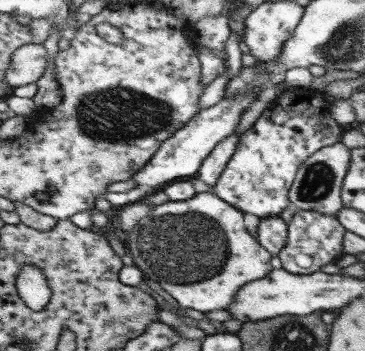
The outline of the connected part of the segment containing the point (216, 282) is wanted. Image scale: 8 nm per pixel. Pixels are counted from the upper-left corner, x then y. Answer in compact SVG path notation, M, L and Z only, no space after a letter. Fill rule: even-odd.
M209 192L196 193L191 199L183 201L168 200L153 208L153 211L143 217L141 221L134 227L133 231L128 233L128 247L127 250L132 254L136 261L136 267L143 273L144 278L151 279L157 282L162 289L168 292L183 308L195 309L201 311L203 314L207 311L219 311L219 309L226 310L231 304L234 304L237 292L245 284L253 280L263 279L267 275L272 273L273 267L271 267L272 253L261 245L261 242L247 229L245 225L245 213L243 210L237 209L234 205L231 205L228 201L225 201L218 194ZM221 281L227 281L225 286Z

